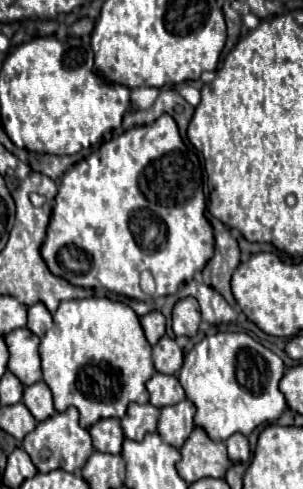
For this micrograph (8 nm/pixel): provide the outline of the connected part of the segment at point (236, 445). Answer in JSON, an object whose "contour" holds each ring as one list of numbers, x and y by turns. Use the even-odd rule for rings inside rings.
{"contour":[[233,434,229,436,229,440,225,440,227,452,231,462,247,462,249,460,249,440,243,434]]}

